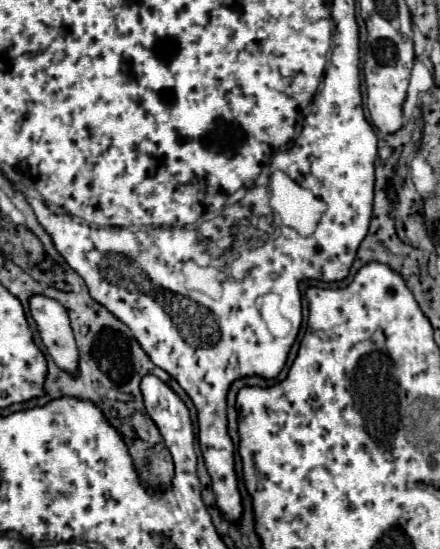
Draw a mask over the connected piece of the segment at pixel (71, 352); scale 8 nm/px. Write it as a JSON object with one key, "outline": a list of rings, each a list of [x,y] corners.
{"outline":[[[34,295],[30,299],[30,311],[38,325],[40,337],[48,353],[56,361],[56,365],[62,371],[76,375],[78,373],[78,347],[76,347],[70,319],[64,307],[54,299]]]}

